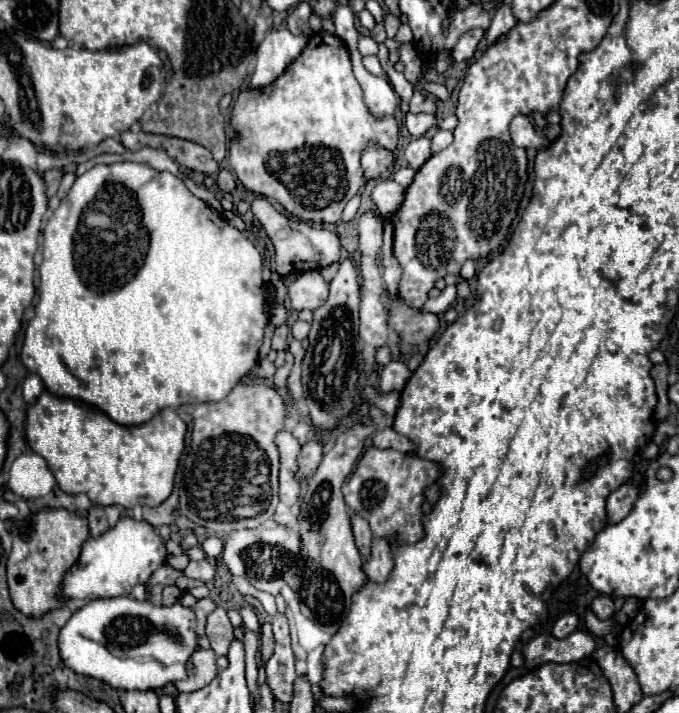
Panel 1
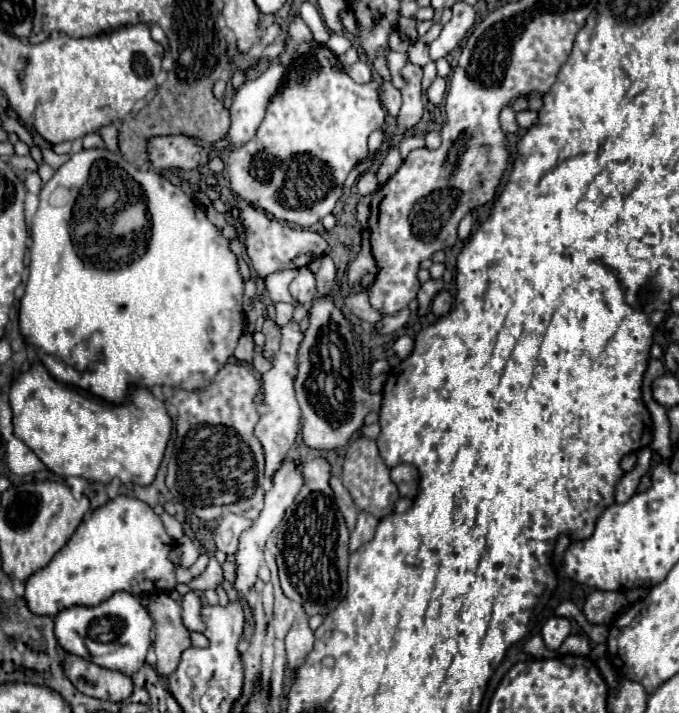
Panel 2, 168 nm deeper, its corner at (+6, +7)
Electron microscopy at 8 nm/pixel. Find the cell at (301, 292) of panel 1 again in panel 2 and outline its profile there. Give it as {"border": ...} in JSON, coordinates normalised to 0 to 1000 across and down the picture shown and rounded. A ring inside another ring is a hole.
{"border":[[[451,374],[439,377],[436,391],[427,397],[427,414],[445,425],[445,428],[457,428],[459,417],[465,417],[465,394],[462,394],[462,383]]]}

